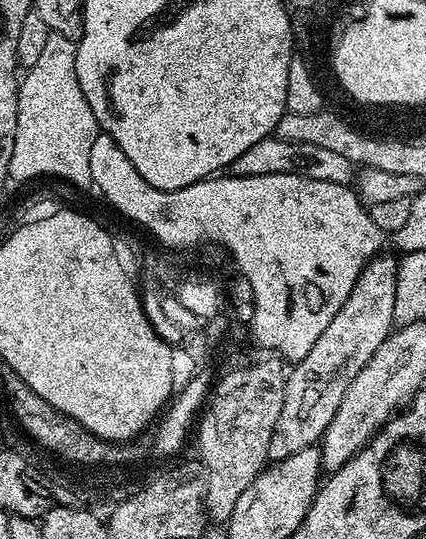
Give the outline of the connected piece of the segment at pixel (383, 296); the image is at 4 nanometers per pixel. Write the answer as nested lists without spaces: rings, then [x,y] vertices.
[[[377,255],[358,275],[346,303],[334,315],[334,319],[318,335],[318,343],[306,351],[301,361],[291,366],[284,382],[282,415],[274,423],[274,435],[270,435],[269,462],[281,461],[306,447],[316,445],[323,438],[346,387],[358,375],[394,328],[394,295],[396,294],[397,258]]]

